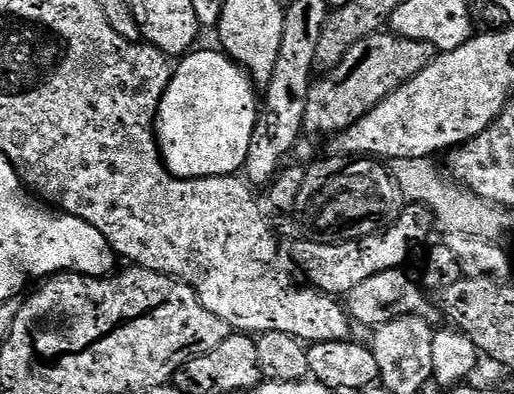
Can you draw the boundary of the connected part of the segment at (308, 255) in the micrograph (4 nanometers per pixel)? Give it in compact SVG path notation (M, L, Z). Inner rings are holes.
M409 203L398 217L396 225L346 243L323 241L318 244L320 247L317 249L313 245L303 245L294 253L293 263L309 278L308 282L324 295L344 297L351 289L355 289L355 285L359 285L367 277L373 277L375 273L404 268L404 263L409 259L409 243L419 242L425 231L434 230L434 227L435 220L430 211L424 210L419 203ZM400 227L405 231L400 231Z

